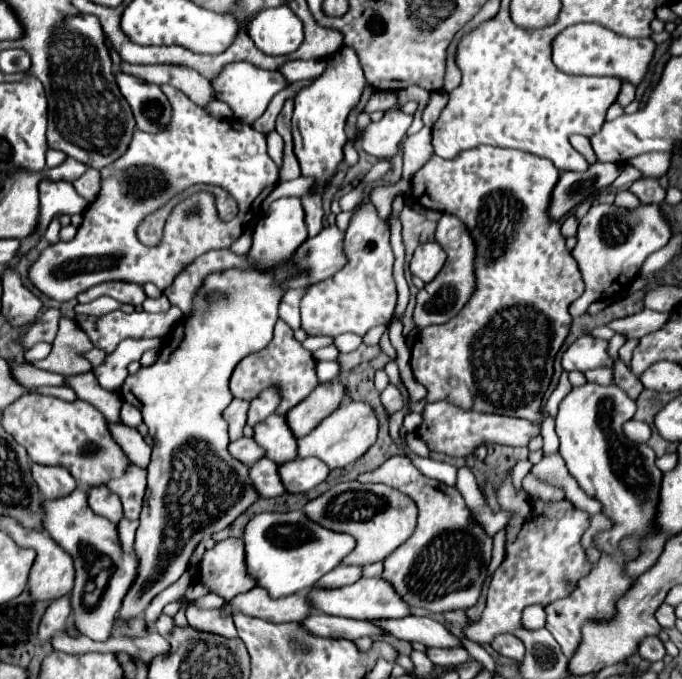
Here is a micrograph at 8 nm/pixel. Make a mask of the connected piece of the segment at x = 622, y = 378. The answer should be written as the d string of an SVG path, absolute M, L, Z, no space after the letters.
M618 361L618 365L614 367L614 385L618 385L620 389L624 389L628 393L628 397L632 397L634 401L638 399L638 395L642 393L642 383L636 381L636 377L632 377L632 371L622 363Z

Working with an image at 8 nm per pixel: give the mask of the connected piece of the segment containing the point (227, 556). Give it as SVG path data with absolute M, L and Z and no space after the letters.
M228 537L216 543L214 549L208 549L198 569L202 569L202 585L224 601L230 601L256 585L256 581L246 573L244 547L238 537Z

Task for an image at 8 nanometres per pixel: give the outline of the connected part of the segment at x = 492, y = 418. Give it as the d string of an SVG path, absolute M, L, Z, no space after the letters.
M446 401L428 403L422 417L424 417L424 421L418 427L418 437L424 439L428 449L438 451L438 453L448 453L454 457L464 457L464 455L472 453L482 443L526 447L532 437L540 435L540 427L542 427L542 419L532 423L532 421L524 421L524 419L516 419L516 417L476 413L476 411L466 411L456 405L450 405Z

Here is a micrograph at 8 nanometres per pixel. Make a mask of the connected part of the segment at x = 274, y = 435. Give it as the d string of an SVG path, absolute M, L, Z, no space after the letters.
M270 415L254 425L254 441L266 451L266 457L276 463L296 459L296 439L282 415Z

